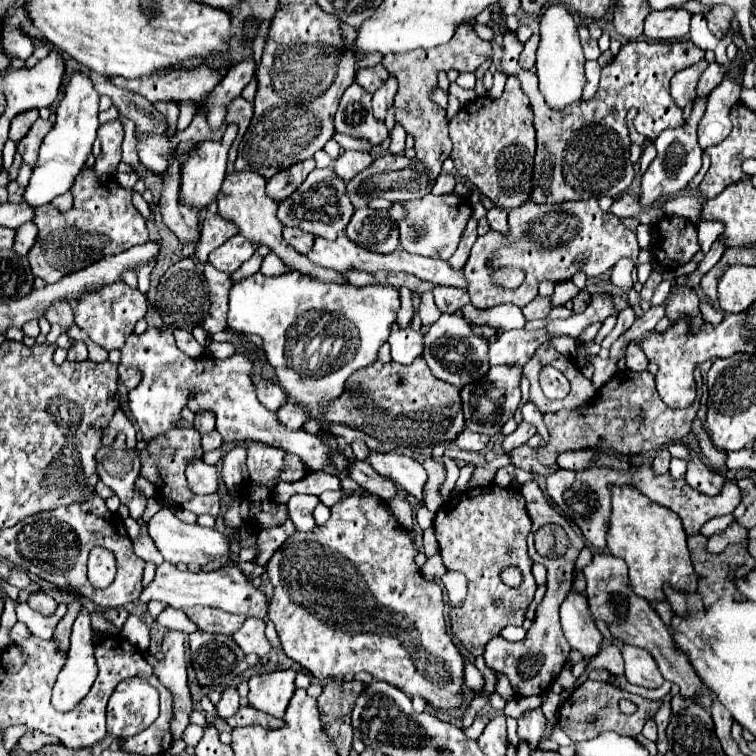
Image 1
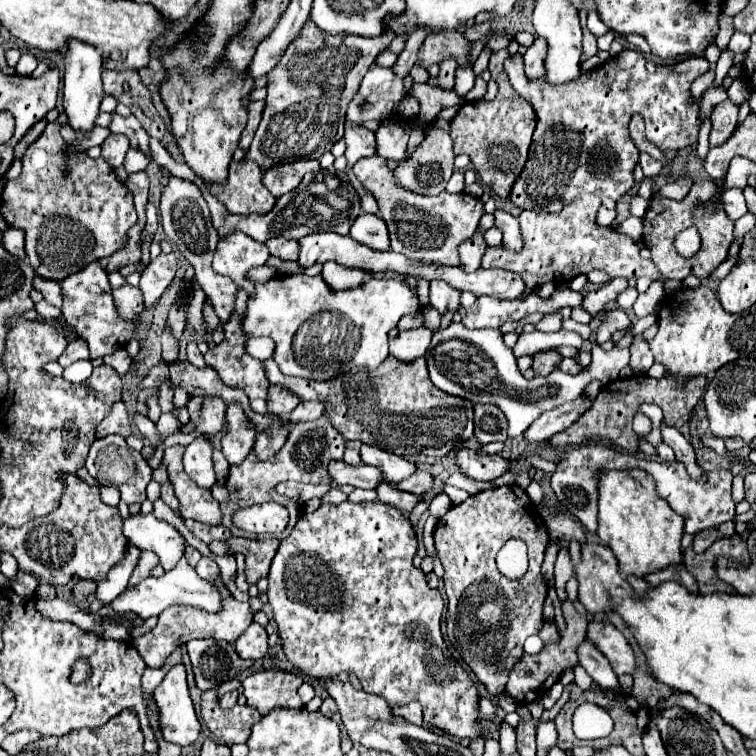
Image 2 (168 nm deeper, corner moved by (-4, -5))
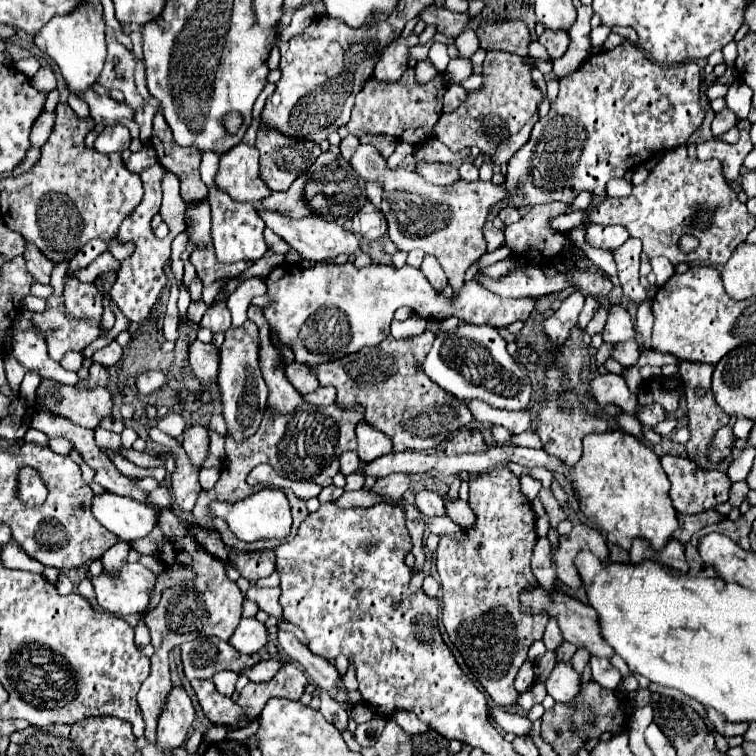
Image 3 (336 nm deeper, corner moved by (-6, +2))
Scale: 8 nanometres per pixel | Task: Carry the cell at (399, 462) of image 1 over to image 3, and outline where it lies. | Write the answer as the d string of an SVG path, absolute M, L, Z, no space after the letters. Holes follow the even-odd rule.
M362 421L356 425L356 439L358 439L358 457L360 461L366 463L394 451L390 439L382 431L376 431L374 427Z

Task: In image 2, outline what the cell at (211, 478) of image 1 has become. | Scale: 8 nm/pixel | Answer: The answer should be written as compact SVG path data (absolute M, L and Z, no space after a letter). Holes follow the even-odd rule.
M204 436L186 446L184 470L200 488L212 488L216 484L212 468L212 444Z

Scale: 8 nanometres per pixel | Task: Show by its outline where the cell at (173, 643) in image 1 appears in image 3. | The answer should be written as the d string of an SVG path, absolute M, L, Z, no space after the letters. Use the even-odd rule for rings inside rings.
M172 687L166 707L162 707L162 715L158 717L158 747L170 753L172 747L184 745L194 719L196 713L186 689Z

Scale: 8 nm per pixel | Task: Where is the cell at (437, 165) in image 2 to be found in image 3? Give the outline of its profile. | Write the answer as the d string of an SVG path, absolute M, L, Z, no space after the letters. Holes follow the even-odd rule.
M416 161L414 171L422 175L428 183L434 185L448 185L458 179L458 169L448 163L426 163L426 161Z

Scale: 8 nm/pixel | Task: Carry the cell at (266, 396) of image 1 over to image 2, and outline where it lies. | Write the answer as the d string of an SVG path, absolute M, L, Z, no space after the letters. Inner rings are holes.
M280 384L270 386L270 390L268 390L268 410L270 410L272 414L282 416L282 418L288 418L290 412L292 412L300 402L302 402L302 400L300 400L296 394L292 394L290 390L286 390L286 388L280 386Z

